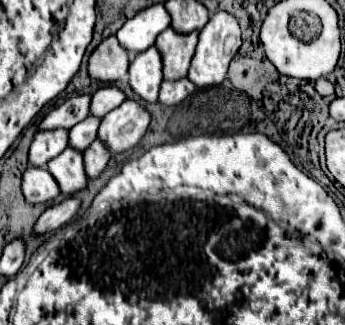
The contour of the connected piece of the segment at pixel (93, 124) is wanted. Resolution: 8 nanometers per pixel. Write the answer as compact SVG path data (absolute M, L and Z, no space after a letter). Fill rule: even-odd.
M87 117L83 123L75 125L69 133L69 145L79 149L79 151L85 151L91 141L97 137L97 131L99 131L99 125L101 125L101 119L99 117Z

